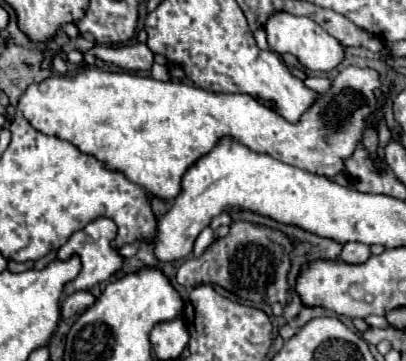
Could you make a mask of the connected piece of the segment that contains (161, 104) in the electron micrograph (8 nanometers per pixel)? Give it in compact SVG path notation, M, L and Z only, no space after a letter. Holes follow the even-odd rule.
M346 67L332 79L330 89L318 95L318 99L310 105L298 123L288 123L272 107L246 93L210 93L180 81L158 81L132 73L86 69L72 79L58 75L30 85L22 95L18 109L36 131L72 143L78 151L96 157L110 171L120 171L128 181L140 185L152 195L172 201L182 193L184 173L200 157L208 155L224 137L230 137L256 153L266 153L282 163L334 179L346 171L344 161L350 159L352 153L362 145L366 129L380 129L388 95L390 87L382 83L382 75L378 71ZM376 89L382 91L382 99L376 97Z

